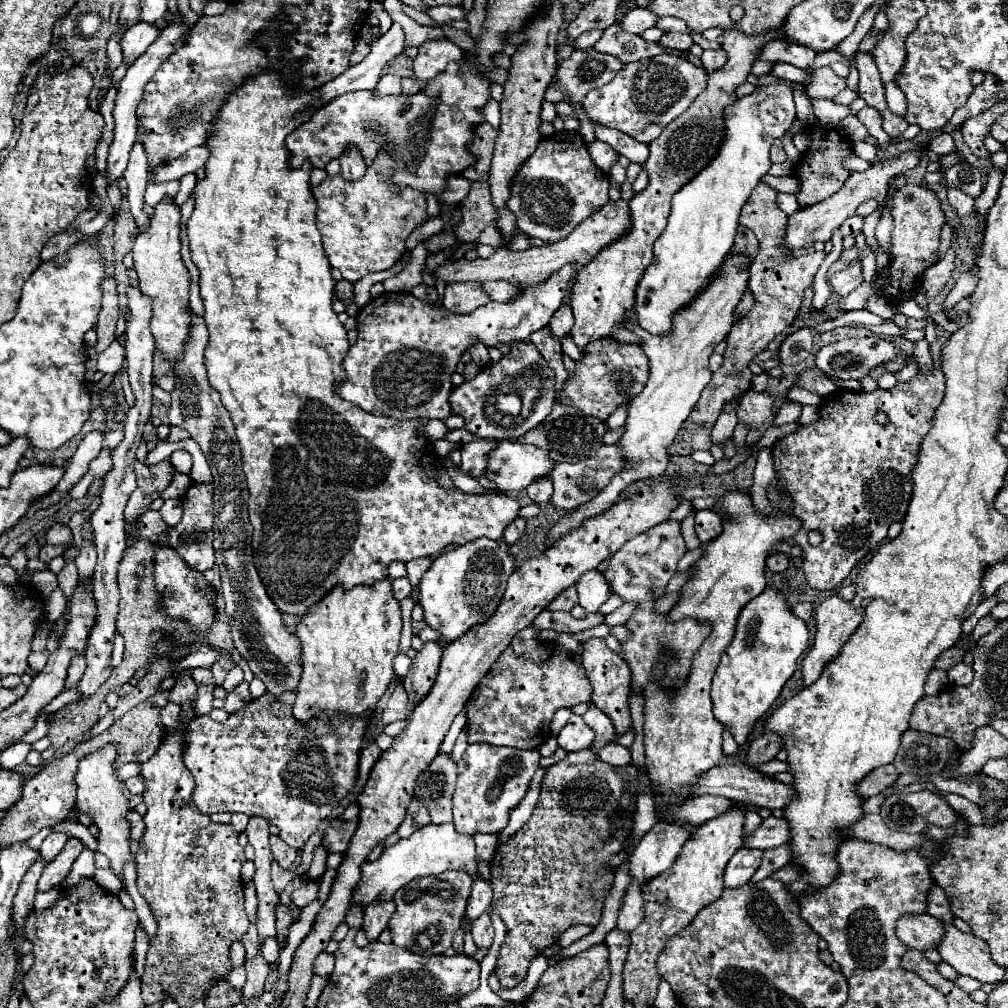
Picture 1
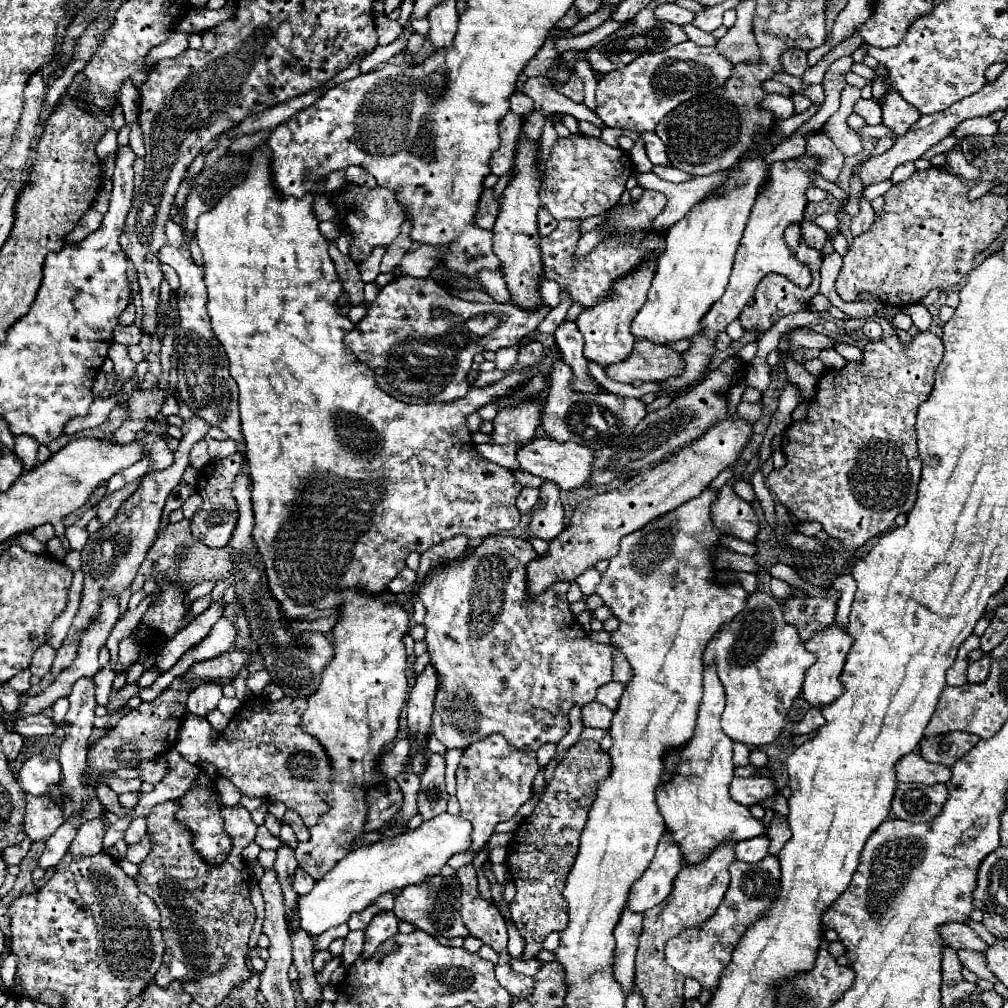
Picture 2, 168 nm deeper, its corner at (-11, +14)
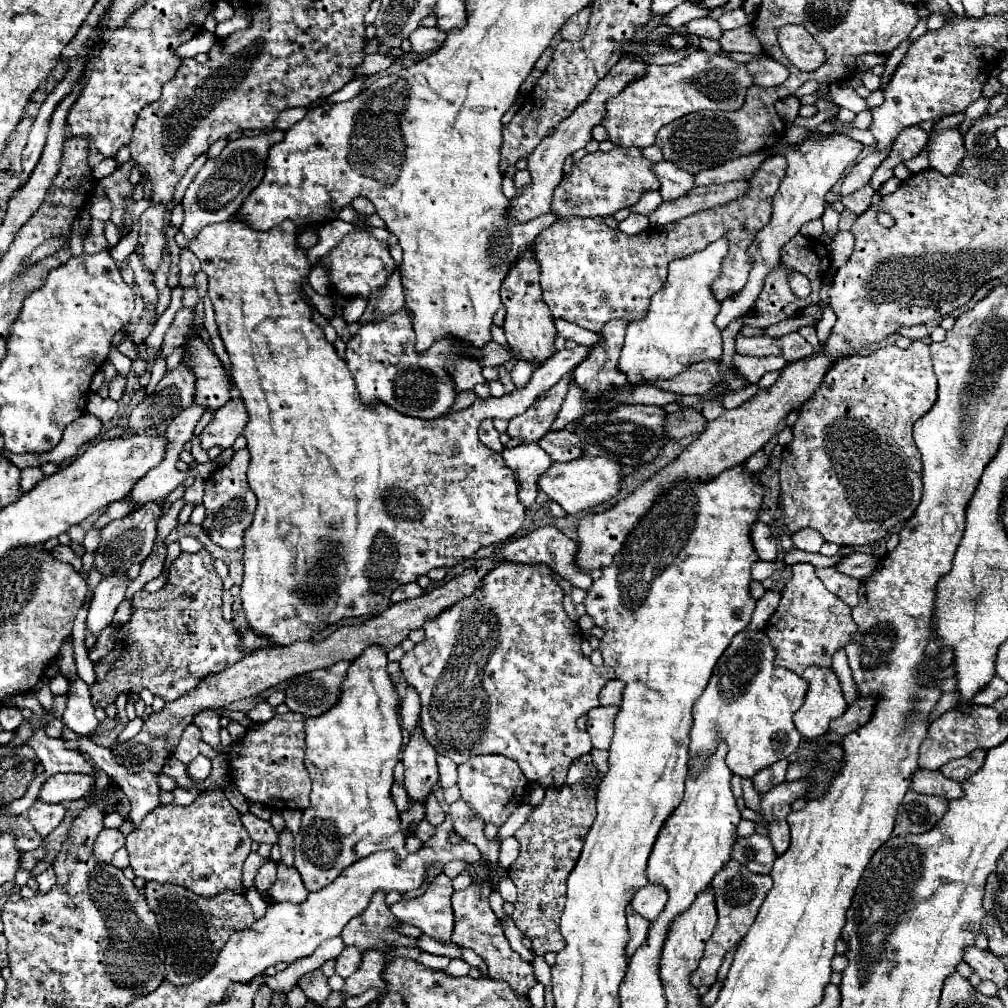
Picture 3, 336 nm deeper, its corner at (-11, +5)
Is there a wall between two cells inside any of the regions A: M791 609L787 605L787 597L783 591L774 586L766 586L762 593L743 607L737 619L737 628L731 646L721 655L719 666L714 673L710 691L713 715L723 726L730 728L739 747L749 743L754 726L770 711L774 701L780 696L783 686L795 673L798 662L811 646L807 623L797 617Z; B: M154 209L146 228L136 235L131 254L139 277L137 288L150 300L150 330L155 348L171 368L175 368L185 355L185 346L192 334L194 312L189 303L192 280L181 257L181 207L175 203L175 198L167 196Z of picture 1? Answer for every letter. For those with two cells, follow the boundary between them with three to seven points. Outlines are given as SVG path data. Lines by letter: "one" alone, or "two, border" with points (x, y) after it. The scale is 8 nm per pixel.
A: one
B: one

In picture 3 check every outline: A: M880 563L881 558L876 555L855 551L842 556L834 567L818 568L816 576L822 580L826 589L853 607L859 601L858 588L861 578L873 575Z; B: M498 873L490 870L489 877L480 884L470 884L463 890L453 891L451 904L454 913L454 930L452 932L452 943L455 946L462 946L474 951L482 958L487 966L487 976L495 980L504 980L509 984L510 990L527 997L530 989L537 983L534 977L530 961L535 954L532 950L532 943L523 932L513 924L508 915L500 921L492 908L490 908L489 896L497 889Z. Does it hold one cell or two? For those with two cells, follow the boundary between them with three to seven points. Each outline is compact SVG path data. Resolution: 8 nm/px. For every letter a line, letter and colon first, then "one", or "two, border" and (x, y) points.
A: two, border (832, 567), (846, 573), (859, 580)
B: two, border (501, 921), (503, 934), (508, 944), (524, 960), (529, 962)

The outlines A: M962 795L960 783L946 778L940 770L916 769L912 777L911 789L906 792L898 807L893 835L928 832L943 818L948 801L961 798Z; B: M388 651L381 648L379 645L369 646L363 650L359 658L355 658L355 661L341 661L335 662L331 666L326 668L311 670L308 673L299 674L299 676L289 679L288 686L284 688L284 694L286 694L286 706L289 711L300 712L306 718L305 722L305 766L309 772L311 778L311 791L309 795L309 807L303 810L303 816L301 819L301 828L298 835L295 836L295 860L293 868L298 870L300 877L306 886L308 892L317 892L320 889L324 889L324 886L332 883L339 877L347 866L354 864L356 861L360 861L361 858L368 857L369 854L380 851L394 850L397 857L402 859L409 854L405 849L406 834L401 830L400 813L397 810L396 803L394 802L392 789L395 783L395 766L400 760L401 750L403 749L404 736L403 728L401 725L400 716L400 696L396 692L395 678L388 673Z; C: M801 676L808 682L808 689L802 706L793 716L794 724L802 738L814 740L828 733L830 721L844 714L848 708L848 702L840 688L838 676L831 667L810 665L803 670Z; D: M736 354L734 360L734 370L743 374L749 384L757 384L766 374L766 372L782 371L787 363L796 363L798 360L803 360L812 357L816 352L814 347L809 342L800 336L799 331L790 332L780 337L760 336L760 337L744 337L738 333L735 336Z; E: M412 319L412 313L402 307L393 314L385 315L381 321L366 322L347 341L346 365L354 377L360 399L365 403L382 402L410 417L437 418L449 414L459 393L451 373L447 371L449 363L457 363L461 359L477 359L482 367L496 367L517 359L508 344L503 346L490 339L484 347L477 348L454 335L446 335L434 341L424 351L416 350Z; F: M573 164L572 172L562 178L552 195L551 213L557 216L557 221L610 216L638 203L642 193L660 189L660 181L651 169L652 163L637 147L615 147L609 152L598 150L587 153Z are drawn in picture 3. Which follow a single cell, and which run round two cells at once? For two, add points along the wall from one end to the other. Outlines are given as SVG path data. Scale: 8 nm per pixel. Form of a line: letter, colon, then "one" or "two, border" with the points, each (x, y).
A: two, border (910, 789), (922, 794), (945, 797), (948, 800)
B: two, border (351, 661), (339, 685), (339, 694), (336, 701), (321, 713), (306, 719)
C: one
D: two, border (738, 354), (754, 356), (777, 355), (787, 362)
E: one
F: one

